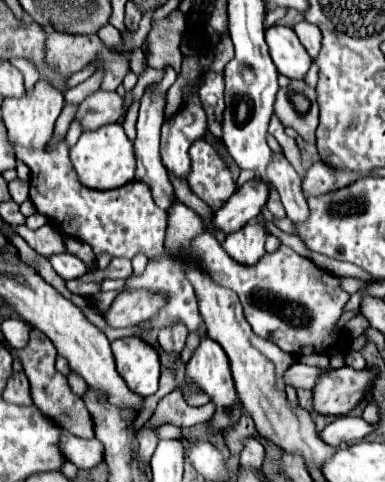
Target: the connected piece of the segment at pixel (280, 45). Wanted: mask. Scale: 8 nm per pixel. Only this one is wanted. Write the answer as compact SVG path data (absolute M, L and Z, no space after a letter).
M272 25L266 29L266 43L270 47L272 61L280 75L288 79L304 79L312 59L298 41L294 29L284 25Z

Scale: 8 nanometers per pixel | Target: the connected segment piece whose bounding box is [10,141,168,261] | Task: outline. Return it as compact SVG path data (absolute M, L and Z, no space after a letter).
M60 141L58 145L48 145L44 151L32 151L32 147L16 147L10 143L16 159L30 167L30 201L36 211L46 215L46 219L64 235L76 237L92 245L94 253L110 253L112 257L134 259L138 253L146 255L148 261L164 253L164 231L166 231L166 211L158 209L150 197L148 185L140 181L130 181L124 187L112 191L92 191L76 179L72 163L68 159L68 145Z

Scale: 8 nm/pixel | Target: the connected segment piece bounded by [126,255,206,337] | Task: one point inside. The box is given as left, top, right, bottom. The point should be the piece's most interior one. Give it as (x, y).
(166, 274)

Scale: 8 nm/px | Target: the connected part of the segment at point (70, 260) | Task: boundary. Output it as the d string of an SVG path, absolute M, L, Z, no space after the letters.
M70 253L52 255L52 257L50 257L50 263L52 263L52 267L56 269L56 273L58 273L62 279L66 279L66 281L78 279L78 277L82 277L82 275L88 273L88 267L86 267L78 257L74 257L74 255L70 255Z

